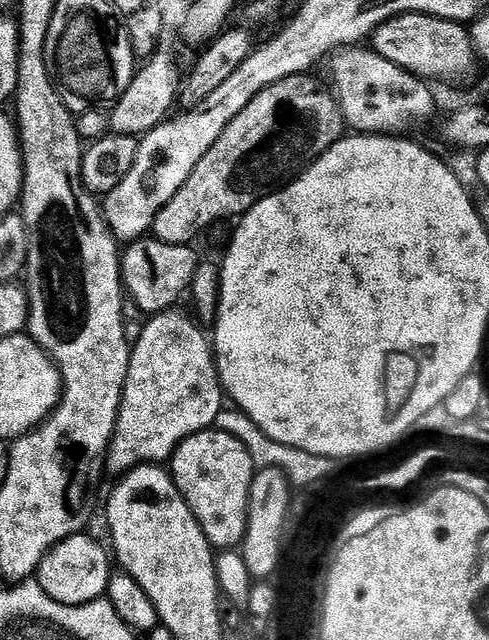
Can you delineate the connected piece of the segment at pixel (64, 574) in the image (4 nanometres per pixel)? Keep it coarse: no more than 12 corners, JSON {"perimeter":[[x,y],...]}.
{"perimeter":[[71,536],[42,558],[38,583],[70,606],[107,593],[109,549]]}

